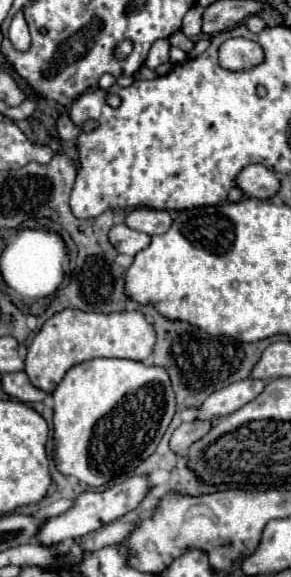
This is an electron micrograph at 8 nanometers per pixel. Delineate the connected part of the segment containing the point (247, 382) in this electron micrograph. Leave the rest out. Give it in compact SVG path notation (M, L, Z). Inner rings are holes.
M244 379L238 383L230 383L230 387L214 391L202 407L198 409L198 419L210 419L218 415L230 415L244 407L246 403L254 401L266 387L266 381L262 379Z

